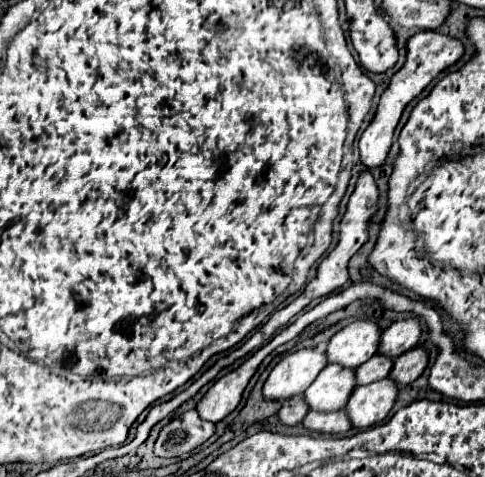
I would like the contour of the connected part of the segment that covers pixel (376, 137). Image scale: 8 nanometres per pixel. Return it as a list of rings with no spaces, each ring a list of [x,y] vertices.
[[[420,31],[408,41],[408,55],[406,55],[404,67],[392,77],[388,89],[380,97],[376,117],[372,119],[372,123],[366,127],[366,131],[360,137],[360,161],[362,161],[362,165],[366,165],[368,169],[384,165],[384,161],[388,157],[388,151],[392,147],[394,129],[396,129],[396,125],[402,117],[404,107],[412,99],[416,99],[428,87],[428,83],[434,77],[438,77],[444,69],[448,69],[456,61],[460,61],[462,55],[464,55],[464,45],[462,45],[460,39],[454,39],[454,37],[436,33],[436,31]]]

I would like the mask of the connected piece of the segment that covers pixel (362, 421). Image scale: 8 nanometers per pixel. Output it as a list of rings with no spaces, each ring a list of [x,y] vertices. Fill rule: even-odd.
[[[386,377],[356,387],[346,403],[346,411],[350,413],[350,421],[354,427],[368,429],[374,423],[386,419],[396,399],[398,399],[398,385],[390,377]]]

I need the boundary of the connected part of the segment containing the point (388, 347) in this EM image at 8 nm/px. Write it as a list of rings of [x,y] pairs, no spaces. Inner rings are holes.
[[[416,317],[394,321],[388,329],[382,331],[378,353],[388,355],[390,359],[396,359],[398,355],[416,347],[420,341],[420,335],[422,335],[422,325]]]

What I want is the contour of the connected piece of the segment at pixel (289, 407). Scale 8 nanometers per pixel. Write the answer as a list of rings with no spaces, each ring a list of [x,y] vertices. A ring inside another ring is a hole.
[[[294,395],[294,397],[290,397],[290,399],[286,399],[282,403],[282,409],[280,409],[278,415],[280,415],[282,423],[286,423],[286,425],[298,425],[298,423],[302,423],[302,419],[306,417],[308,411],[310,409],[306,405],[304,395]]]

